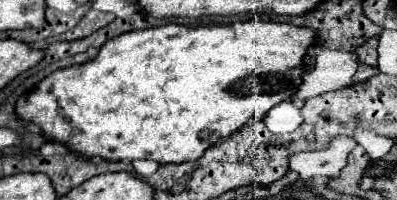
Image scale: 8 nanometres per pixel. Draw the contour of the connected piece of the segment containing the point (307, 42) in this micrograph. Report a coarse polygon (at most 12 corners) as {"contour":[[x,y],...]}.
{"contour":[[168,23],[16,113],[110,161],[196,161],[304,81],[318,31]]}

